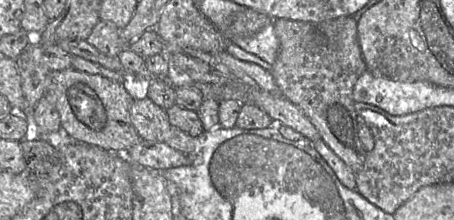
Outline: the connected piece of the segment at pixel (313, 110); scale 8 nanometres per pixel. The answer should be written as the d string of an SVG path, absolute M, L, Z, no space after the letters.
M350 16L333 19L337 24L335 35L328 37L320 33L317 24L273 19L272 25L280 43L276 61L271 67L271 74L281 95L300 109L311 121L319 133L320 139L354 172L363 165L368 154L361 145L358 135L358 115L352 92L357 79L367 70L357 39L357 21Z

